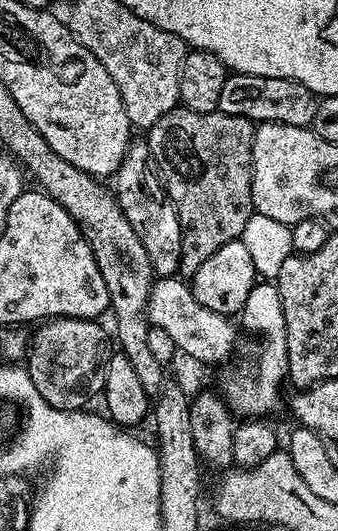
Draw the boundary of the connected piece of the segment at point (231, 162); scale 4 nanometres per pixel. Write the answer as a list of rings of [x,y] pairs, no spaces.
[[[176,107],[169,110],[146,134],[154,156],[161,155],[163,149],[163,133],[165,127],[179,127],[193,137],[197,151],[201,153],[205,165],[209,167],[207,179],[203,183],[219,183],[219,189],[199,189],[189,187],[183,193],[183,201],[175,205],[179,212],[179,222],[183,238],[181,239],[181,259],[179,273],[184,278],[194,277],[197,267],[213,255],[225,243],[242,238],[245,223],[249,223],[251,208],[251,148],[255,142],[255,125],[249,119],[237,115],[225,115],[218,111],[213,113],[198,113],[192,109]]]

